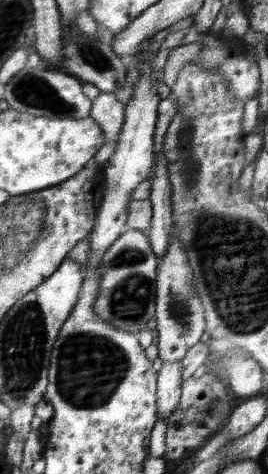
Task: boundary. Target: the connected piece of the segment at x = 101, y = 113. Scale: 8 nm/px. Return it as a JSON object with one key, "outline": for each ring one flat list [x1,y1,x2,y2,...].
{"outline":[[101,92,94,100,91,116,97,119,106,134,107,141,118,139,127,121,127,107,115,93]]}

